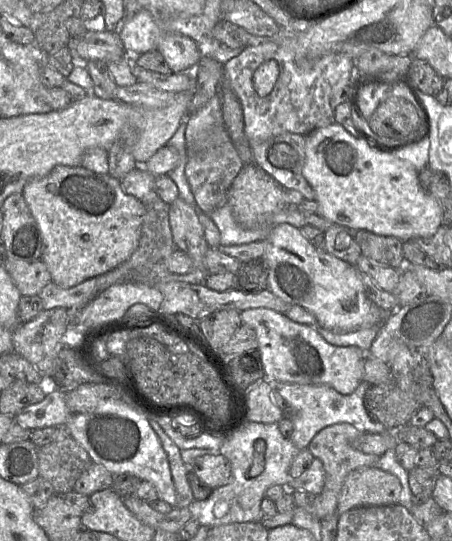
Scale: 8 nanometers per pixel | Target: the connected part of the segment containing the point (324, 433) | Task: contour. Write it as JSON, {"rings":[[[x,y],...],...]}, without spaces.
{"rings":[[[334,424],[319,431],[307,447],[312,456],[322,462],[325,471],[325,483],[322,492],[316,496],[311,505],[303,507],[319,521],[329,515],[337,513],[338,499],[344,481],[349,473],[359,468],[376,467],[380,456],[365,454],[352,447],[352,441],[361,434],[363,433],[350,424]]]}

